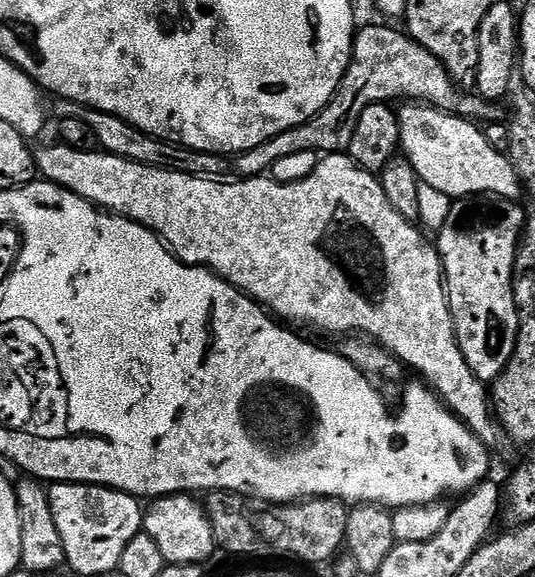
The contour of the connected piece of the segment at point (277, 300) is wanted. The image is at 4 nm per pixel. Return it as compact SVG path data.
M65 145L57 146L46 147L42 152L40 150L37 152L36 171L45 182L60 185L64 189L84 197L94 206L102 208L103 211L123 215L134 223L144 225L149 231L153 231L189 267L207 267L226 283L231 283L233 287L237 287L239 291L250 296L255 303L267 308L271 316L277 317L295 328L315 327L316 330L327 331L330 335L350 335L353 331L359 331L362 334L359 336L369 337L376 341L379 347L389 351L411 372L422 371L423 376L421 375L421 378L425 380L430 390L440 396L442 402L450 408L452 414L470 432L477 435L480 442L493 445L497 441L498 435L500 439L500 423L497 418L492 417L491 392L488 390L487 384L478 379L476 373L472 373L472 369L468 369L468 361L464 361L464 353L460 349L458 338L454 332L454 318L450 312L450 298L446 296L446 281L442 274L442 259L438 255L437 246L432 245L431 240L429 243L424 237L426 235L411 220L400 217L400 213L396 213L392 201L388 201L388 197L384 193L381 182L371 172L358 166L349 154L327 154L323 158L326 160L307 179L302 179L299 183L277 183L276 180L270 179L271 177L243 179L241 181L201 179L188 173L152 169L148 165L140 165L115 155L108 155L101 149L97 151L77 151Z

